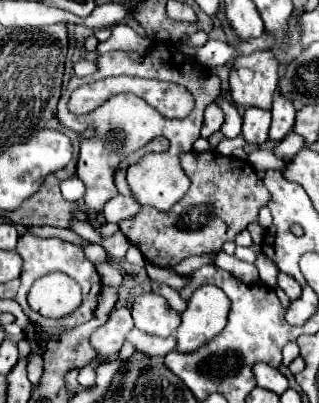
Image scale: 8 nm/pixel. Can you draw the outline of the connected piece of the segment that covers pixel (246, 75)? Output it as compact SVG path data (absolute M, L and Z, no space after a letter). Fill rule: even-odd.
M256 52L234 60L230 70L230 96L238 106L270 110L278 86L278 60L272 52Z

